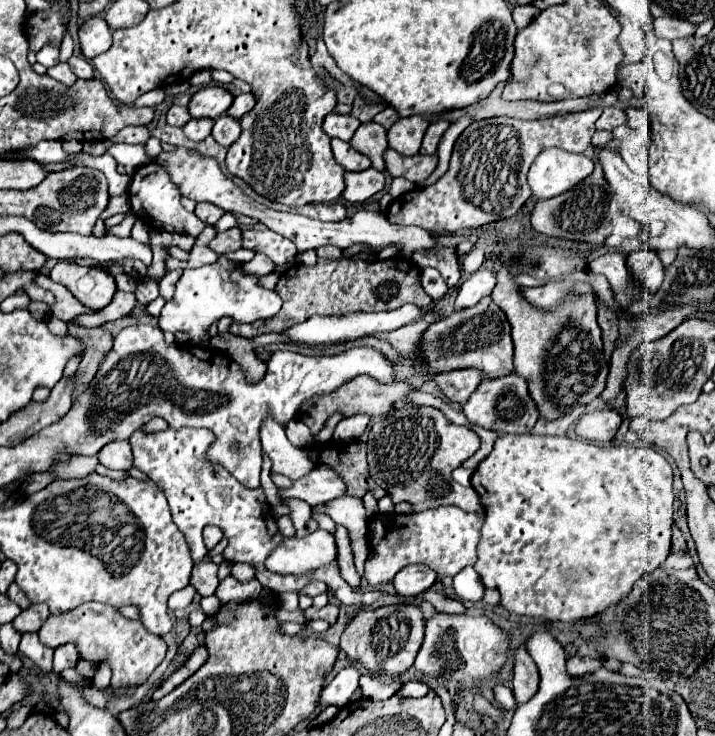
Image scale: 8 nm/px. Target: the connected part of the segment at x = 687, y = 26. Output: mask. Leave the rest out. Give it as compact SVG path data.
M666 16L654 18L654 28L658 38L668 38L668 40L688 38L688 36L694 36L696 32L696 26L692 26L690 22L682 22L676 18L666 18Z

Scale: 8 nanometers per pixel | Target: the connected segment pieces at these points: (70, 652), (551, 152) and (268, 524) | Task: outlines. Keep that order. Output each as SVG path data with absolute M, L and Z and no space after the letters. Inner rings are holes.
M64 644L54 650L54 670L60 674L66 668L74 668L78 662L78 652L74 644Z
M548 148L538 154L528 172L528 186L536 200L554 198L594 172L594 160L584 154L572 154L560 148Z
M138 428L128 438L134 452L134 466L138 470L144 470L150 480L154 480L162 488L172 510L172 520L186 536L195 564L208 554L202 537L203 528L207 524L214 524L224 532L224 538L228 540L228 546L222 552L226 562L246 562L250 566L260 566L266 562L270 550L274 550L274 546L278 546L278 542L284 542L286 538L280 534L276 518L266 504L262 490L244 488L222 466L214 466L204 458L212 440L214 434L206 428L168 428L150 434Z

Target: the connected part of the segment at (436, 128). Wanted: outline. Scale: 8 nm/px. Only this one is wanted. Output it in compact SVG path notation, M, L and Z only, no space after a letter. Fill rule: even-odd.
M446 120L432 122L432 124L428 126L428 130L426 130L426 134L424 134L420 152L422 152L422 154L436 154L438 144L440 144L440 140L442 140L442 136L444 136L444 132L446 132L448 126L450 126L450 124L448 124Z

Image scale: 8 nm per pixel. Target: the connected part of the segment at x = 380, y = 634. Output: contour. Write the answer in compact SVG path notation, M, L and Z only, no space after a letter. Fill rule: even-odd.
M392 604L380 606L376 610L360 608L354 618L346 624L340 640L340 648L346 652L348 660L362 664L370 672L386 672L388 676L400 676L406 672L420 650L424 638L424 616L418 606L412 604Z

